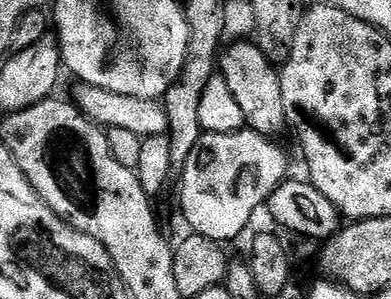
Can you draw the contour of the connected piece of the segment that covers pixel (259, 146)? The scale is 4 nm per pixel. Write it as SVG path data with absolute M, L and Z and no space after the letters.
M248 129L243 131L236 131L235 133L215 133L210 135L208 133L202 134L200 141L195 145L195 149L191 149L191 157L187 157L185 166L183 168L183 174L185 174L185 180L181 183L181 207L185 210L185 219L189 222L188 230L194 235L202 235L208 239L214 239L216 243L225 245L228 244L228 239L237 239L245 231L245 226L253 219L253 214L257 211L257 206L262 206L263 201L269 200L271 193L277 188L280 183L285 182L289 171L289 159L285 156L285 151L280 147L280 142L274 141L268 135L261 135L258 131L250 131Z

